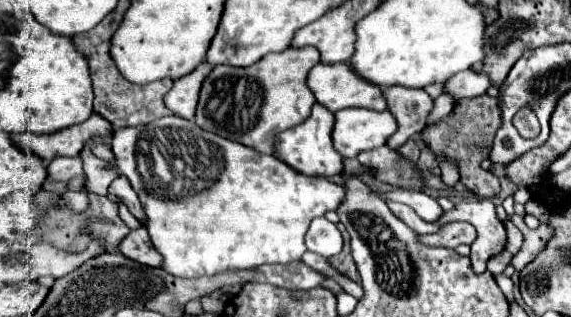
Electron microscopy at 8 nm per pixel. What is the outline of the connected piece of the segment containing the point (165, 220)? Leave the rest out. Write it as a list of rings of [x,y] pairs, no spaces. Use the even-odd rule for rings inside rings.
[[[177,116],[159,118],[147,126],[115,130],[111,148],[117,170],[127,176],[139,194],[147,214],[143,226],[155,250],[163,256],[161,268],[179,278],[301,260],[307,250],[303,238],[313,220],[311,214],[323,216],[327,210],[337,210],[345,194],[343,186],[335,182],[303,176],[273,156],[263,156],[239,142],[205,132],[195,122]],[[151,146],[157,146],[163,156],[175,162],[173,178],[155,178]],[[177,162],[205,162],[205,178],[203,170],[199,178],[199,170],[185,172],[185,166],[181,168]]]

